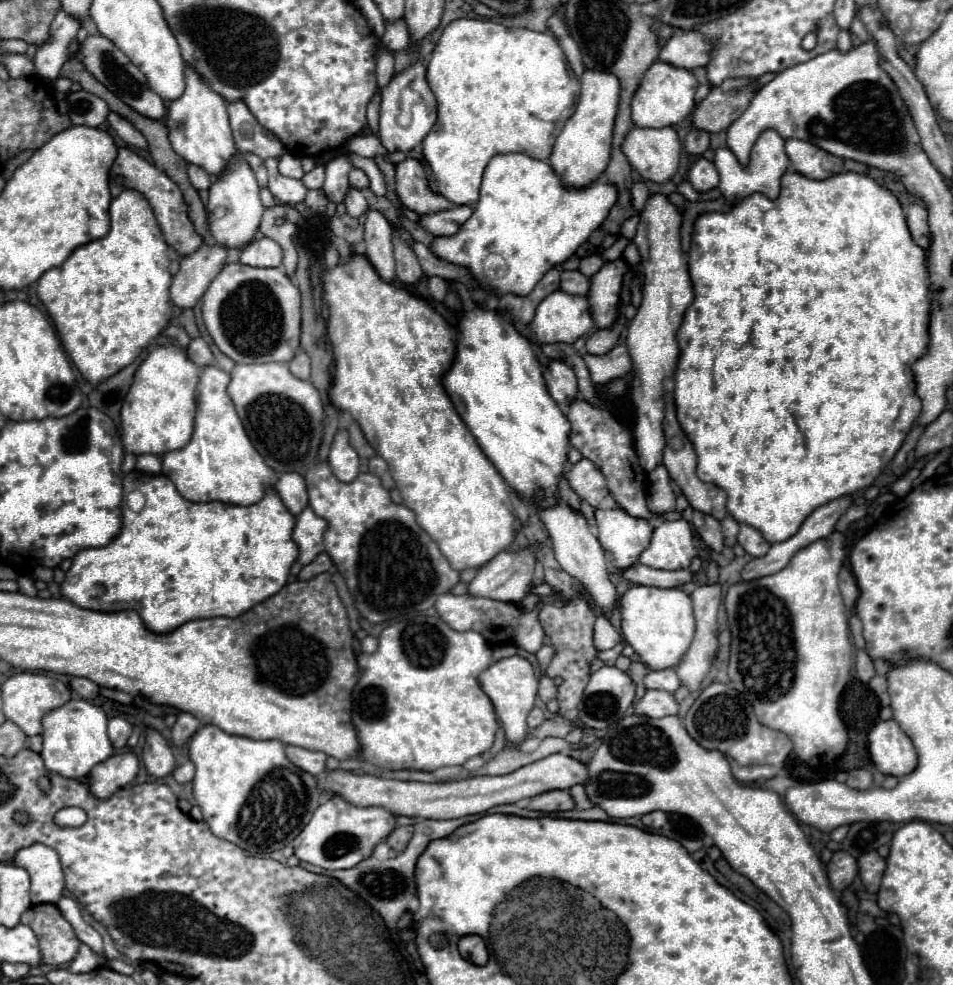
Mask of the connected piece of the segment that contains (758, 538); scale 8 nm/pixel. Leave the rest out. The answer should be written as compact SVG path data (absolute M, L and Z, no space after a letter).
M740 523L740 533L738 533L738 543L750 553L752 557L762 557L770 549L770 543L762 537L762 533L746 523Z

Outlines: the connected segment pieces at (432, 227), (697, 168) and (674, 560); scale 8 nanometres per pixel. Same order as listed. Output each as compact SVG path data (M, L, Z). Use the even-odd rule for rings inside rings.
M460 205L460 207L452 207L448 211L440 211L436 215L424 215L420 225L436 237L454 235L454 231L458 231L458 227L462 227L462 223L466 223L466 219L470 219L472 213L474 211L470 205Z
M700 157L694 161L694 165L688 171L688 181L696 191L708 191L718 187L718 171L712 161Z
M686 519L662 521L654 533L646 551L640 555L640 563L652 569L686 569L696 557L694 533Z

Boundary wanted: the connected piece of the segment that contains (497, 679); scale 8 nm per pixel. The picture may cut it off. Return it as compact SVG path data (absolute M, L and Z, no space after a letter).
M520 655L504 657L504 659L492 663L488 669L484 669L480 673L478 681L480 681L480 687L484 689L484 693L492 699L496 715L498 715L498 719L500 719L504 731L506 731L506 737L512 743L520 743L528 735L526 715L534 707L536 691L538 691L538 677L536 677L532 663L524 657L520 657Z

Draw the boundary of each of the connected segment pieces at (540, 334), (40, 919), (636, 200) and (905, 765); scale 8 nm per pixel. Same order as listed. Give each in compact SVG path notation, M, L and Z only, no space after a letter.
M554 291L538 307L530 323L530 333L536 343L568 343L588 335L594 329L588 299L582 295L566 295Z
M32 905L20 921L36 933L46 965L66 965L76 957L80 941L56 905Z
M638 181L638 183L632 185L632 205L634 205L636 211L642 211L644 209L644 203L646 203L648 195L650 195L648 193L648 187L642 181Z
M892 719L874 725L868 733L868 751L876 769L884 775L904 777L918 765L910 737Z

